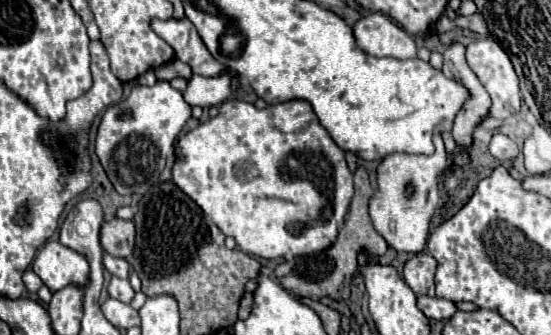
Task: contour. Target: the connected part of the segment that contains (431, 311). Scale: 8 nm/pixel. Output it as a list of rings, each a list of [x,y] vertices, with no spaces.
[[[418,297],[418,309],[428,317],[428,319],[450,319],[456,313],[456,305],[448,299],[440,297]]]

